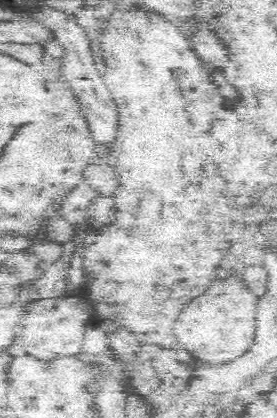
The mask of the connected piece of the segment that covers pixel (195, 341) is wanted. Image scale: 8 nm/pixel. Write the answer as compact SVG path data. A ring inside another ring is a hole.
M238 273L224 281L212 281L208 291L196 297L176 323L176 341L186 349L197 366L231 367L245 356L255 343L259 296L254 295Z

